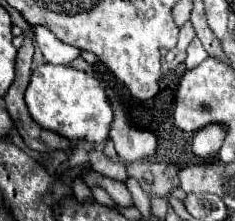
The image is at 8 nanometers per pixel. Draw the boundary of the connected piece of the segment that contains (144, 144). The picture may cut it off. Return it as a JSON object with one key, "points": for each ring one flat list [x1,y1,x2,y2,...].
{"points":[[113,102,113,124,109,128,109,138,115,144,115,150,123,162,143,160,155,152,155,136,145,130,133,128,123,106]]}

